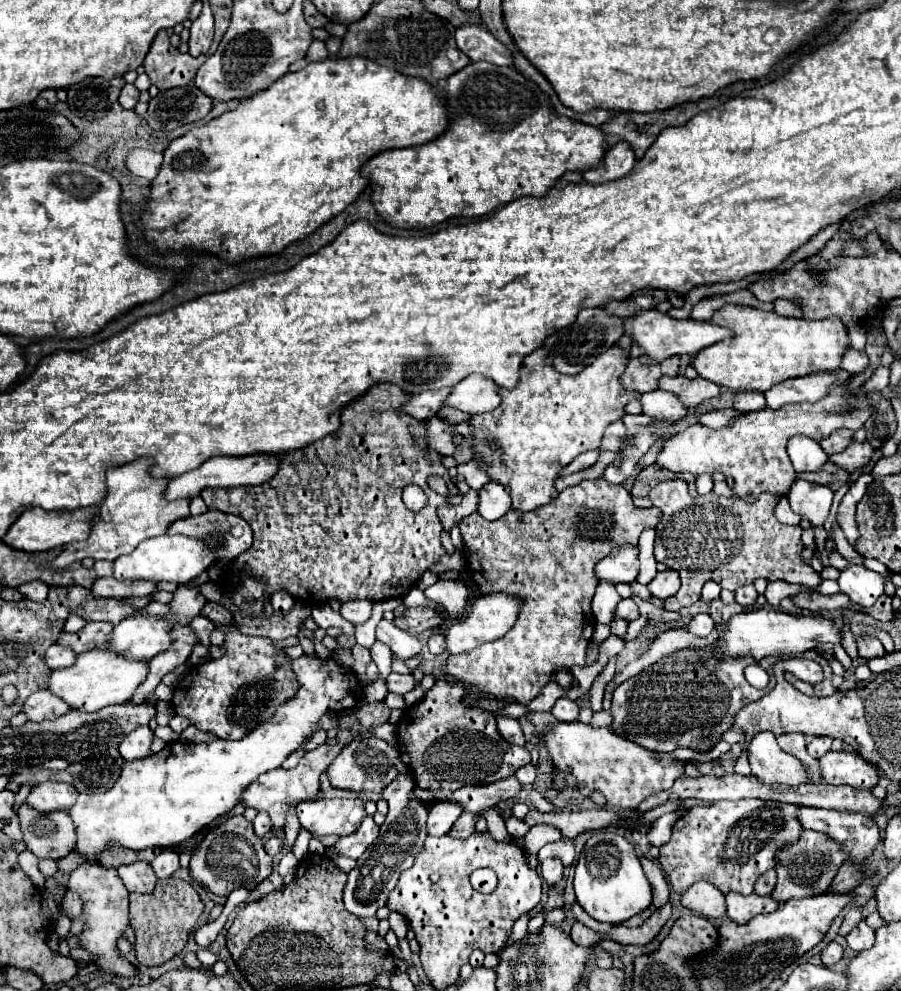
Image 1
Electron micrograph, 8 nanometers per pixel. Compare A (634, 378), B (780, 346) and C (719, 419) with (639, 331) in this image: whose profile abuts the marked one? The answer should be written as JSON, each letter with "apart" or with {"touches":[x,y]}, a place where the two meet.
{"A":{"touches":[661,361]},"B":{"touches":[718,340]},"C":"apart"}

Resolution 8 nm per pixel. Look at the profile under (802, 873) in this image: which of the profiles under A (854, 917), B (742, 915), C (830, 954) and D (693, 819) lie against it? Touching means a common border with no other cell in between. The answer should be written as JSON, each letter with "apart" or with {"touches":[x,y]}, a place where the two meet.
{"A":"apart","B":{"touches":[773,899]},"C":"apart","D":{"touches":[786,846]}}

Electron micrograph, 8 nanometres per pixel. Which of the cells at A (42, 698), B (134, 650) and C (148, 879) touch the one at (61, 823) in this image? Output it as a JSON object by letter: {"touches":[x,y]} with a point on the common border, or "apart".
{"A":"apart","B":"apart","C":"apart"}

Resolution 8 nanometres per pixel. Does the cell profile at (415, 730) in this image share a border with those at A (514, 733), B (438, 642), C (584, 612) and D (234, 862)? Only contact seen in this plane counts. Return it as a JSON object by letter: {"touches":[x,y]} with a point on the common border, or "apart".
{"A":{"touches":[505,738]},"B":"apart","C":{"touches":[458,683]},"D":"apart"}

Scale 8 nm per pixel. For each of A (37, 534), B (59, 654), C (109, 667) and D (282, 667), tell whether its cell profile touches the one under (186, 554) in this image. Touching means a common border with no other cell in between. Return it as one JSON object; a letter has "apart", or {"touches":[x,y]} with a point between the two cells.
{"A":"apart","B":"apart","C":"apart","D":"apart"}

